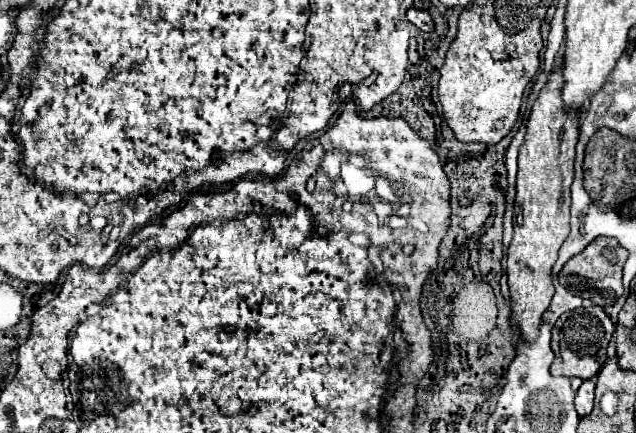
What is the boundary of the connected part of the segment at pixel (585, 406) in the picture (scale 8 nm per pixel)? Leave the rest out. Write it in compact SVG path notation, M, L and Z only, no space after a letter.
M585 380L575 395L575 408L580 417L592 412L594 406L594 392L596 380Z

